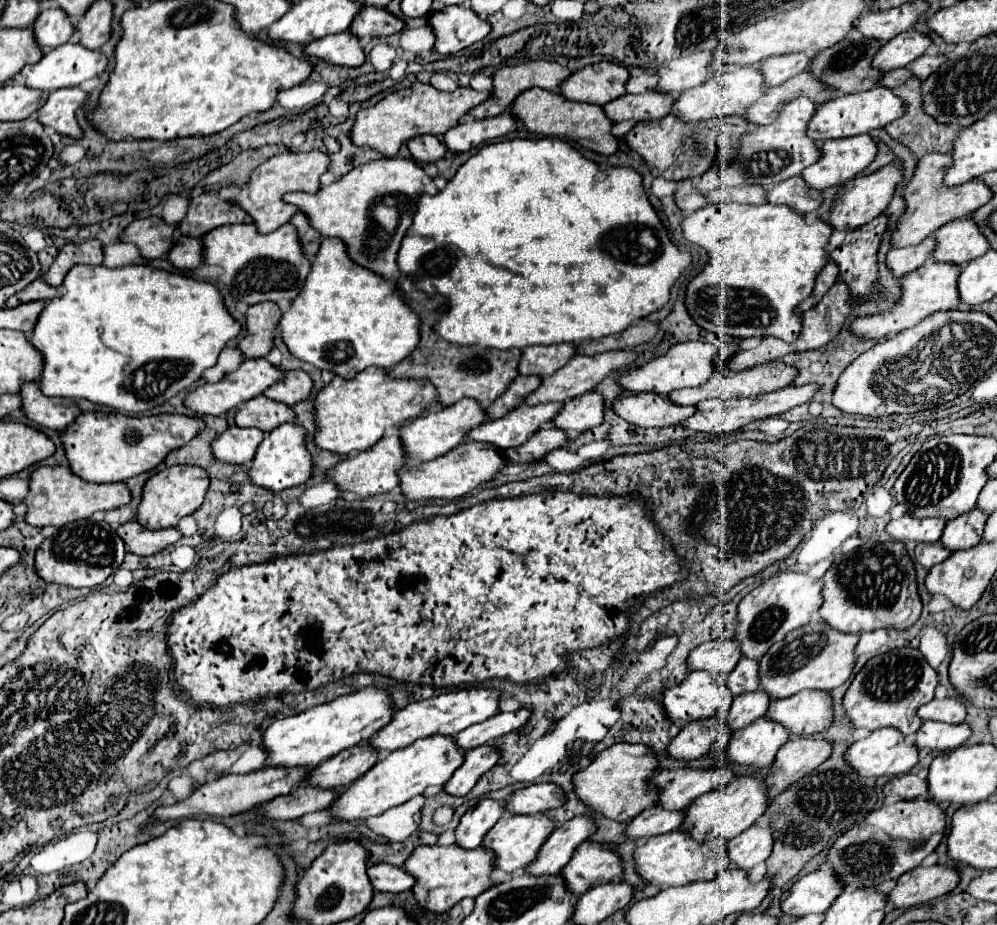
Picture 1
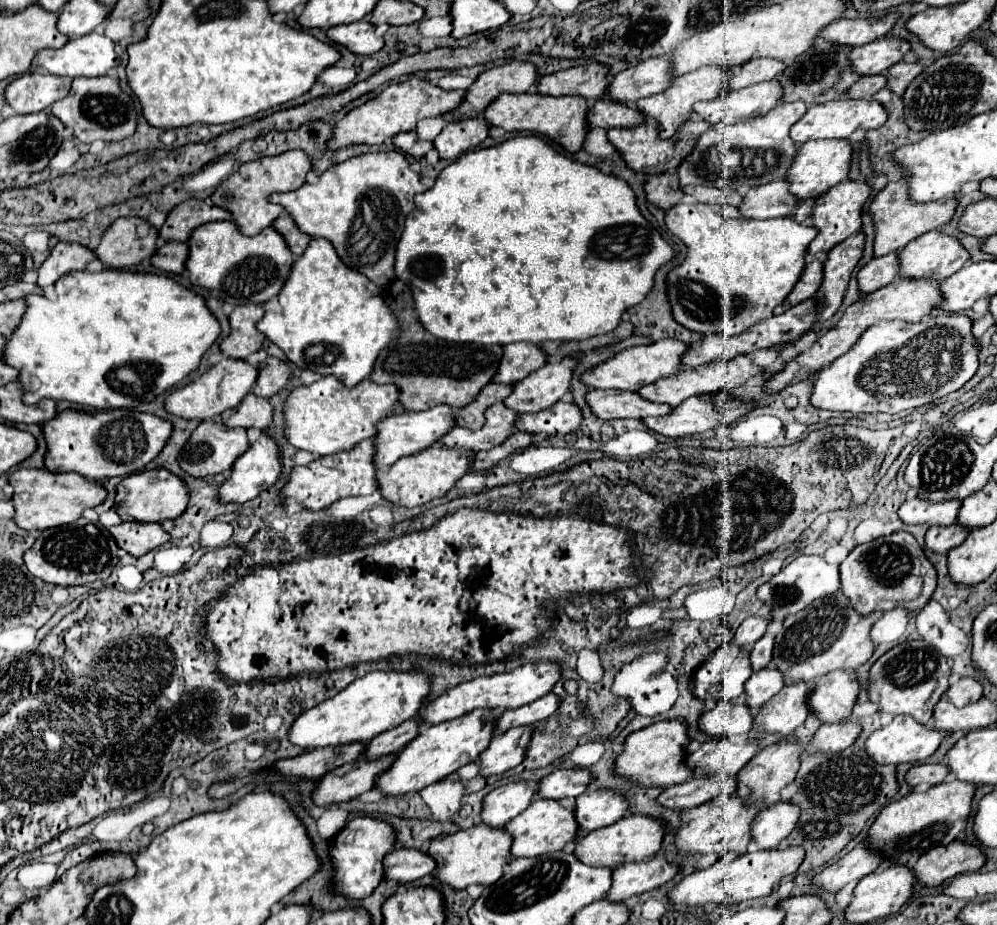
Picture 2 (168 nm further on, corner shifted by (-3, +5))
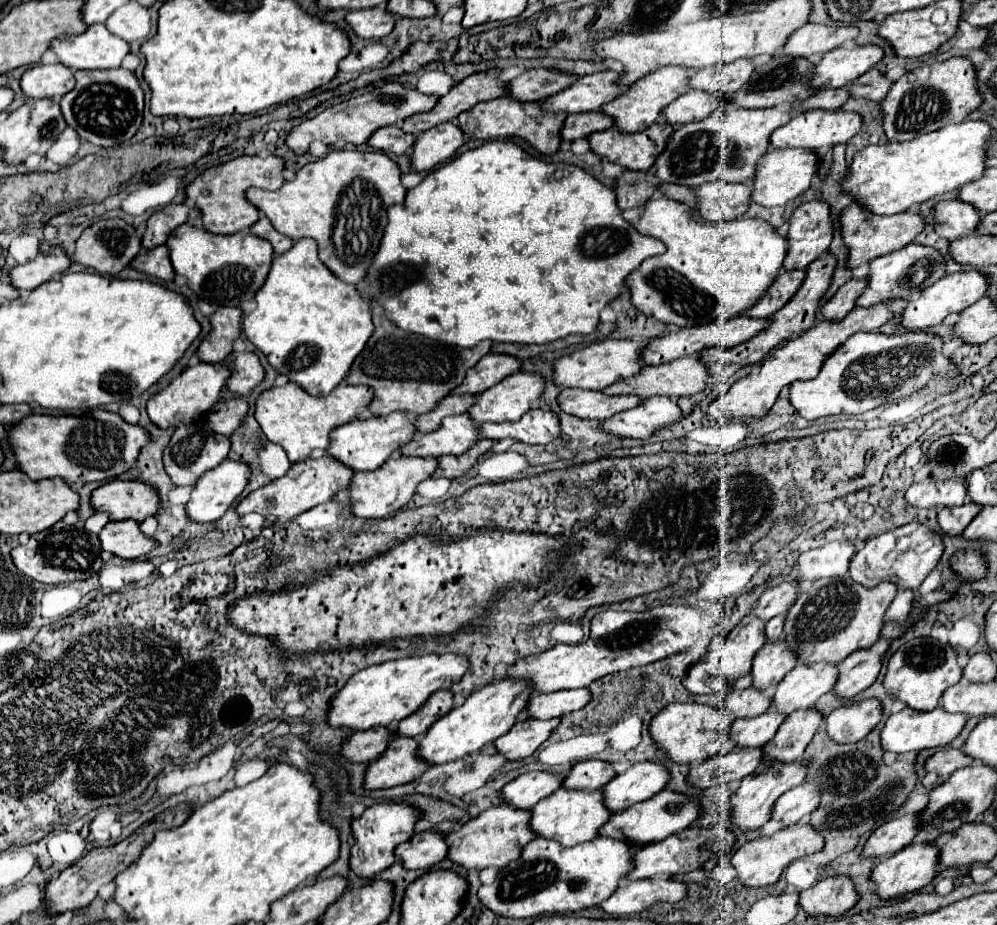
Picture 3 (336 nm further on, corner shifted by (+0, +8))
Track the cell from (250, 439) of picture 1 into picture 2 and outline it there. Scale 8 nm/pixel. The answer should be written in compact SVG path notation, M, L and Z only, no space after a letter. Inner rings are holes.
M202 422L186 442L182 454L180 454L180 466L192 474L192 476L208 476L208 474L218 474L228 468L232 468L232 462L238 460L242 452L246 452L250 446L248 434L242 428L224 428L222 424L216 422Z

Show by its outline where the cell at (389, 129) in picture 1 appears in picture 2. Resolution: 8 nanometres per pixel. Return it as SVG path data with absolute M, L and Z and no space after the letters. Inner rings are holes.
M410 76L404 82L388 86L384 92L380 92L374 100L368 100L366 104L350 110L336 126L334 136L328 142L328 148L338 150L348 144L384 144L388 138L394 138L398 132L410 132L416 130L416 124L424 118L442 116L452 110L456 110L464 98L466 90L444 90L428 80L420 80L416 76Z

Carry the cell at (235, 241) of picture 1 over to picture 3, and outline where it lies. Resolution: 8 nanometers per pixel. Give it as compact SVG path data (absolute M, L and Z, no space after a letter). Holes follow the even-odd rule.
M181 225L167 239L169 257L177 275L187 277L189 289L203 301L217 307L239 307L251 301L263 279L267 279L273 247L265 239L257 239L249 231L239 231L233 235L213 235L201 227Z

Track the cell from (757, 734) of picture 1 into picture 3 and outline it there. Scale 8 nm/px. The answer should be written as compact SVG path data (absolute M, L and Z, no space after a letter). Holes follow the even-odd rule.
M799 663L799 667L789 671L777 685L773 709L785 715L797 709L809 709L823 693L833 689L837 677L837 663Z

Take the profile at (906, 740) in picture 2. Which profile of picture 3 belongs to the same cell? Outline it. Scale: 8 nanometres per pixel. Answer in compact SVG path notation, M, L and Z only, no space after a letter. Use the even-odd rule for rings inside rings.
M935 707L933 711L915 711L915 709L903 709L899 713L893 713L881 733L881 743L885 751L893 753L905 753L905 751L921 751L927 747L945 747L949 745L965 727L967 715L951 715L943 711L943 707Z

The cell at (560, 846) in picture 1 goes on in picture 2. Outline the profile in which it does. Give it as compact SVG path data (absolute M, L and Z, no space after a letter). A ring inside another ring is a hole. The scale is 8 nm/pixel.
M586 790L576 798L576 824L578 832L588 834L592 830L610 826L614 820L620 820L628 804L612 790Z

